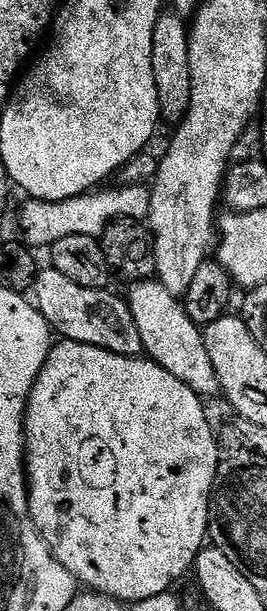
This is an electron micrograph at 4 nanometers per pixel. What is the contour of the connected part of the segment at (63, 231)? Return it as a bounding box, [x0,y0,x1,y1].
[19,184,151,248]

